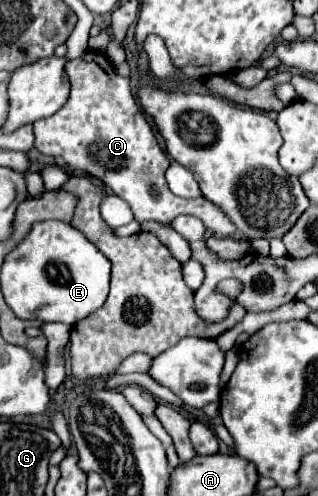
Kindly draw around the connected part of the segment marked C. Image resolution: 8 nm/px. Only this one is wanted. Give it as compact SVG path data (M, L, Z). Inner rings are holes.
M88 50L84 56L66 62L66 74L70 78L70 96L66 104L52 116L34 122L36 130L36 142L34 146L48 156L62 156L74 170L80 170L92 178L98 178L106 190L114 192L122 200L126 200L136 216L138 222L144 220L156 220L162 224L170 224L176 216L180 214L190 214L196 216L204 222L208 230L214 232L214 238L244 238L242 234L236 232L236 226L206 198L180 198L174 196L168 188L168 182L164 178L170 158L164 154L164 150L158 146L158 140L152 132L150 122L146 120L146 112L142 110L138 98L132 94L130 80L116 74L114 66L108 62L108 58L102 52Z

